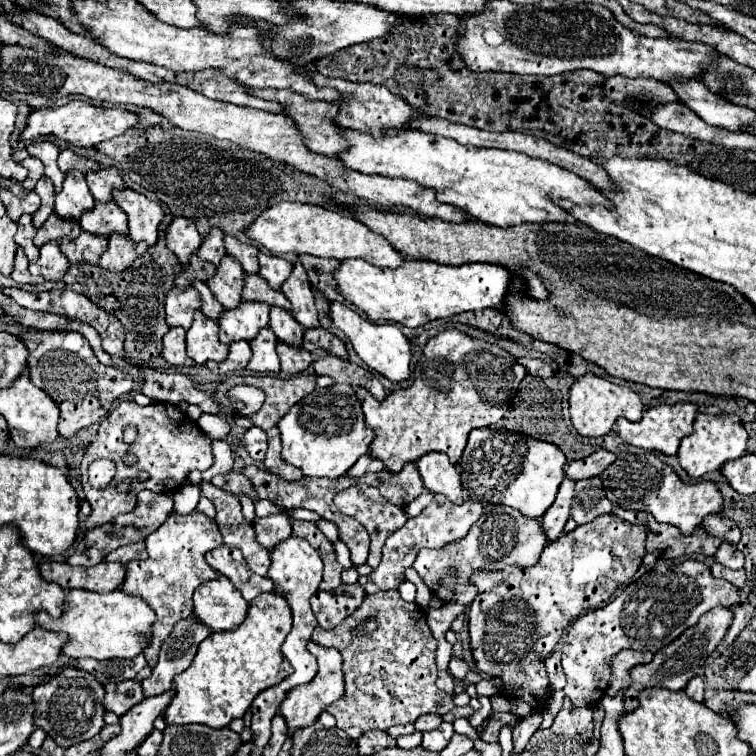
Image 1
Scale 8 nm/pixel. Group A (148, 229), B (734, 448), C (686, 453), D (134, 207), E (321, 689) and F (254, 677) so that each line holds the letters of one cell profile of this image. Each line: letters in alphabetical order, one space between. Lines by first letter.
A D
B C
E
F

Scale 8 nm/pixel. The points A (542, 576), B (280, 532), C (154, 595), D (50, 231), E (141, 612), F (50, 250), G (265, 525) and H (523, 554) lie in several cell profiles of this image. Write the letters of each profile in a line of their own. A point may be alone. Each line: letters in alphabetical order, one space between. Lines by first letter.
A
B G
C
D
E
F
H

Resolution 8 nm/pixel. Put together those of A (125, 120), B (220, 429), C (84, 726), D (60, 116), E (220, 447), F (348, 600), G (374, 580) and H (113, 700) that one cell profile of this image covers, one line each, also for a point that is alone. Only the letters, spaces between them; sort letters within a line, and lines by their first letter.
A D
B
C
E
F
G
H

